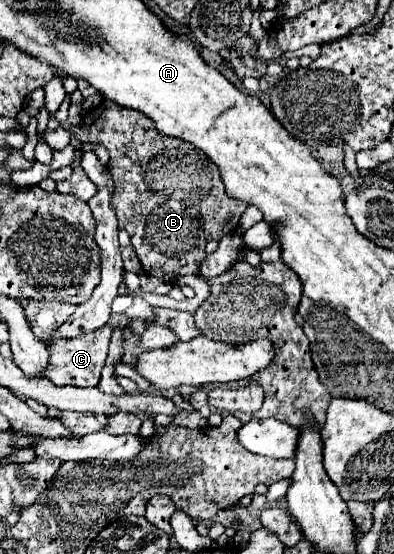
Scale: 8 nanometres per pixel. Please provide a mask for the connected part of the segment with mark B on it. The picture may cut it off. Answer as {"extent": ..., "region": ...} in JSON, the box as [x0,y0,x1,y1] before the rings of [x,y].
{"extent":[72,99,248,281],"region":[[[104,99],[100,107],[84,115],[80,125],[72,127],[72,133],[80,143],[102,145],[108,149],[108,169],[116,185],[112,205],[118,215],[118,227],[128,231],[142,269],[148,275],[160,277],[162,281],[172,281],[174,275],[194,275],[206,257],[206,243],[220,241],[224,235],[236,231],[240,215],[248,205],[228,197],[224,187],[208,187],[208,181],[202,181],[202,173],[184,173],[184,141],[160,135],[154,123],[142,111],[126,109]]]}

